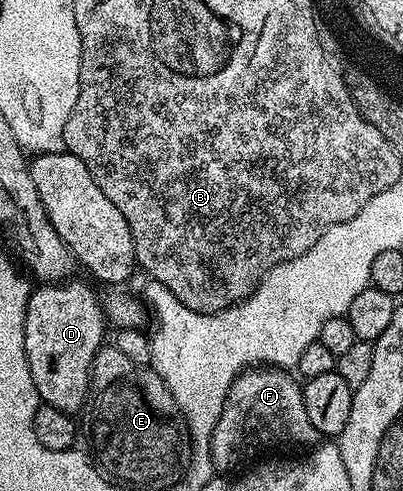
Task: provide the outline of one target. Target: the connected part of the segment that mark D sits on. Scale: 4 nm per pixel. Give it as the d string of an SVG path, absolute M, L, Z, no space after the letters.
M78 278L64 282L45 282L29 293L25 310L25 353L35 382L35 390L41 404L49 404L55 410L77 414L86 407L89 398L89 377L93 374L93 359L103 346L101 340L107 329L107 317L102 301L97 301L97 292L92 283L84 284Z

